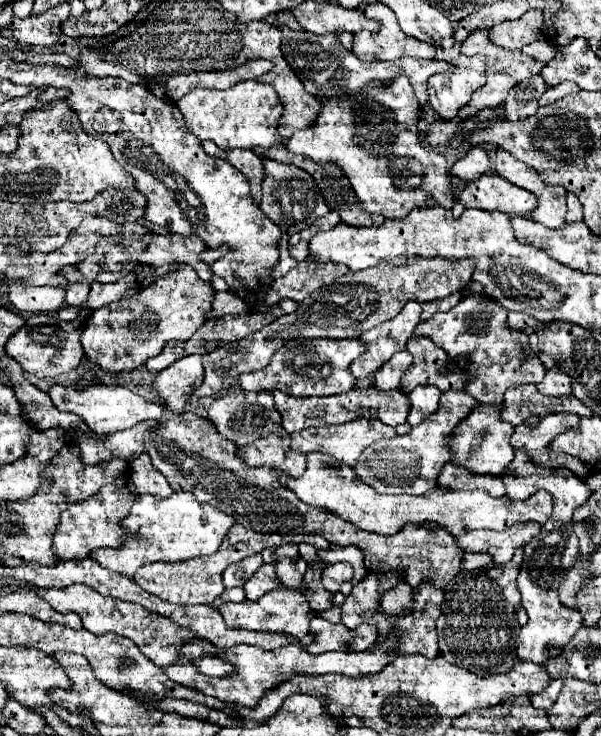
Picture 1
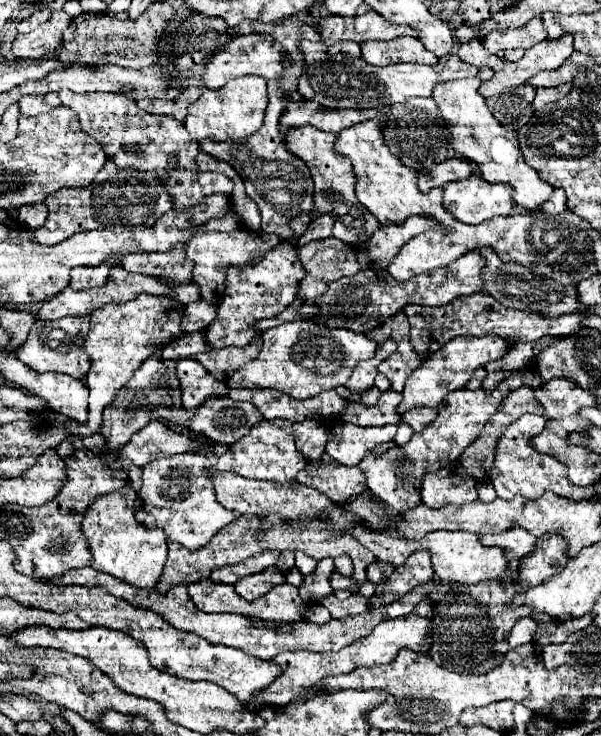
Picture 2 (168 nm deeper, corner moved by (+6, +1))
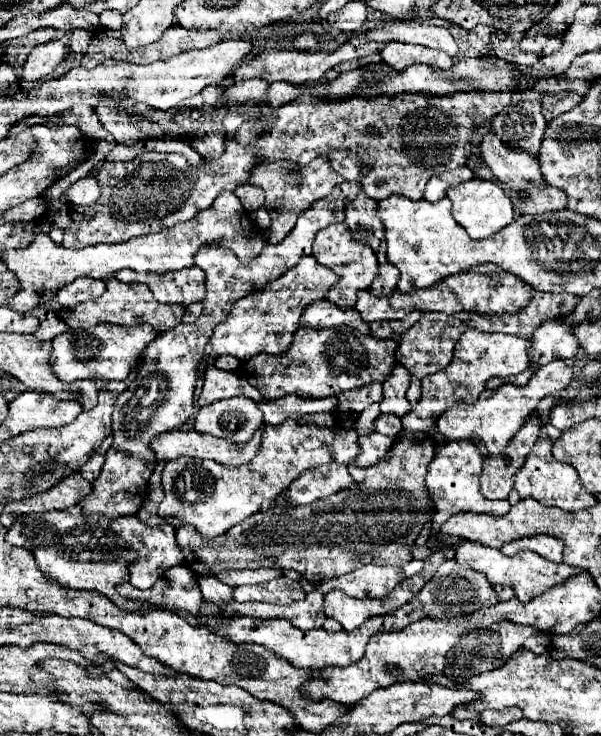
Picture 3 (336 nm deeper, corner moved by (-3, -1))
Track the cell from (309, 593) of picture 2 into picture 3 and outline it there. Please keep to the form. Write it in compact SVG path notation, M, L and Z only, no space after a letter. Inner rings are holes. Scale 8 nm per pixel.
M364 565L352 573L334 577L332 581L316 583L320 593L328 593L334 589L344 591L350 597L364 599L364 597L384 597L392 587L404 581L404 573L398 567L380 567L380 565Z

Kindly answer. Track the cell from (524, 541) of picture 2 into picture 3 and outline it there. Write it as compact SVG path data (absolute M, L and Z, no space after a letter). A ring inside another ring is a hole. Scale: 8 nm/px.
M544 535L544 537L522 537L520 541L512 541L512 543L500 547L500 551L504 555L514 555L522 549L534 551L540 557L546 557L548 561L562 563L562 541L558 541L554 537L548 537L548 535Z

